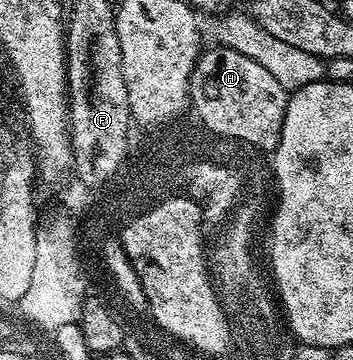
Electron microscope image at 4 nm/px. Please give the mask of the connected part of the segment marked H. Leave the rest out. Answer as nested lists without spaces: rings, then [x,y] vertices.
[[[222,44],[216,48],[206,48],[197,58],[192,75],[194,94],[190,97],[191,109],[199,119],[208,121],[213,129],[245,137],[245,140],[256,141],[257,145],[278,144],[290,98],[281,82],[284,80],[267,71],[267,67],[255,63],[255,59],[239,55],[239,51]]]

